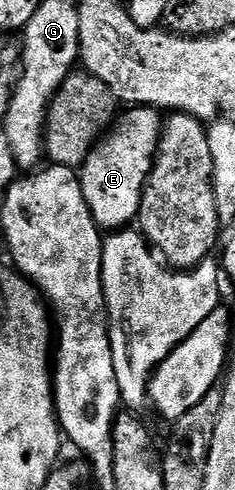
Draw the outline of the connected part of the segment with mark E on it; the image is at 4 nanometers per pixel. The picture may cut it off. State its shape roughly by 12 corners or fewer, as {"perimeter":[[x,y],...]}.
{"perimeter":[[126,109],[79,170],[95,223],[138,217],[162,113]]}

